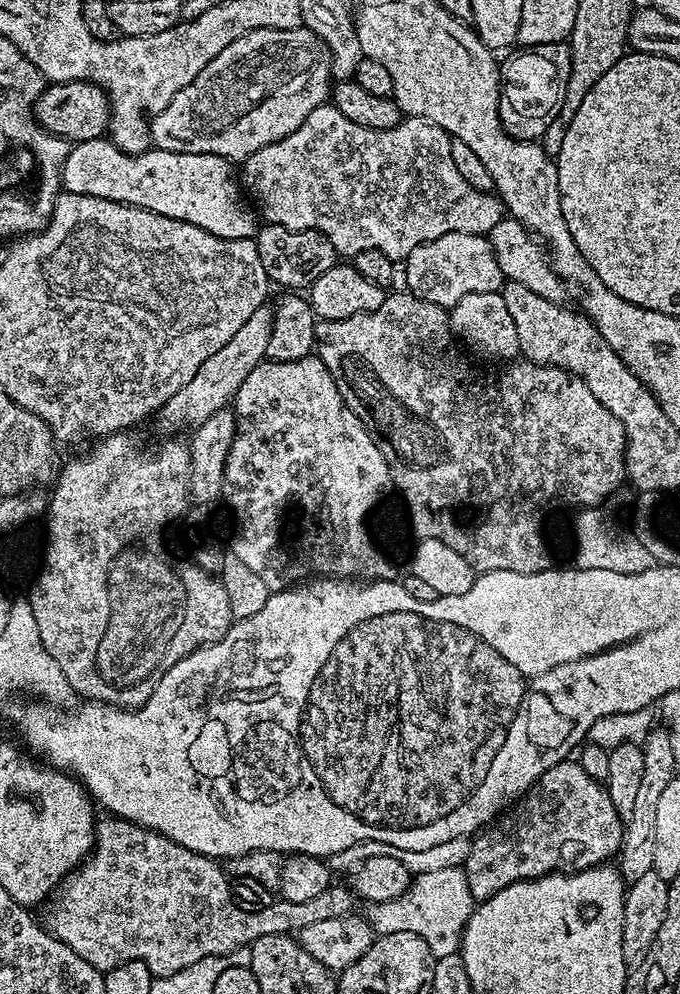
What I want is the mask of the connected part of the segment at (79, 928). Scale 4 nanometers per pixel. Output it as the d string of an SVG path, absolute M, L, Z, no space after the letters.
M119 818L104 819L101 819L96 825L96 838L88 859L73 871L69 879L61 883L58 891L51 897L50 903L47 905L47 908L49 907L48 920L46 919L48 931L53 936L57 936L66 946L70 946L70 950L74 950L74 954L86 958L86 962L90 962L90 966L94 966L99 972L108 972L111 968L117 968L119 964L125 964L131 960L141 960L142 962L146 962L146 966L151 970L153 977L178 974L182 970L186 970L186 966L194 966L194 962L202 962L202 958L206 958L207 956L231 957L234 950L247 948L263 936L298 934L306 926L311 926L313 922L323 922L326 918L342 918L349 915L355 909L352 907L358 904L358 897L351 887L347 883L340 884L340 882L336 882L333 883L331 888L322 890L322 894L318 894L318 898L314 898L310 902L290 902L283 898L276 898L273 899L270 906L266 906L266 910L254 910L251 912L241 906L235 896L233 896L230 876L227 876L216 865L219 863L213 857L203 856L194 850L186 850L186 846L178 846L178 842L166 838L162 833L144 828L140 824L135 824L129 820L121 820Z

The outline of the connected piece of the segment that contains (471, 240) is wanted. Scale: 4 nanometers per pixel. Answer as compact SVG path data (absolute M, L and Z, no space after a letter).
M442 234L442 238L434 238L422 246L415 248L407 260L403 261L404 280L407 291L413 292L418 298L426 302L434 302L438 306L449 310L455 308L457 302L466 298L466 294L486 294L487 292L500 292L506 278L498 266L498 258L492 249L492 243L487 235L474 234Z

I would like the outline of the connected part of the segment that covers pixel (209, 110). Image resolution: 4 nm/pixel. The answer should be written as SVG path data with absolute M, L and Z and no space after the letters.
M306 27L250 30L250 34L230 42L190 86L178 90L162 114L151 117L152 144L171 152L214 154L230 162L243 162L254 150L262 150L262 146L270 146L270 142L278 142L298 130L313 110L325 104L333 87L332 54L318 34Z

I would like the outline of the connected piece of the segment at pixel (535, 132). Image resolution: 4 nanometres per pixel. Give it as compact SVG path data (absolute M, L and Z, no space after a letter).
M561 42L519 51L513 51L513 56L500 64L500 117L502 126L514 139L536 142L543 137L546 126L554 122L564 101L572 50L567 43Z

